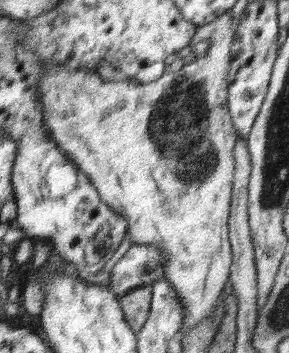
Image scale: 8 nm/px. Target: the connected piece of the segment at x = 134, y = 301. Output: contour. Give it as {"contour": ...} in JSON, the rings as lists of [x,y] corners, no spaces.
{"contour":[[[154,285],[145,286],[120,298],[123,308],[127,313],[127,319],[131,323],[131,327],[138,334],[151,318],[153,299],[155,296],[154,291]]]}

